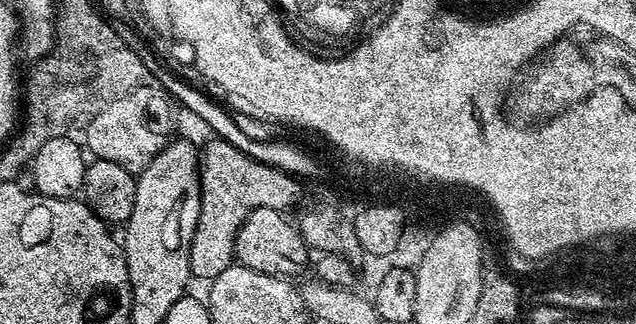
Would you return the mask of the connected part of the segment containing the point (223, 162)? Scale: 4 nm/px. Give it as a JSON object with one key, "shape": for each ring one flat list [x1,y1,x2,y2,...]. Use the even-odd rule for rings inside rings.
{"shape":[[212,137,212,142,202,147,201,165,199,167,199,183,201,184,201,208,197,216,197,228,191,241,189,264,191,265,192,279,204,278,210,280,221,276,225,268,233,264,235,252,235,237,243,221,257,208,273,208,280,212,287,212,290,206,299,202,300,179,292,177,283,170,271,166,269,163,258,162,251,158,245,151,239,150,233,143,221,137]]}

